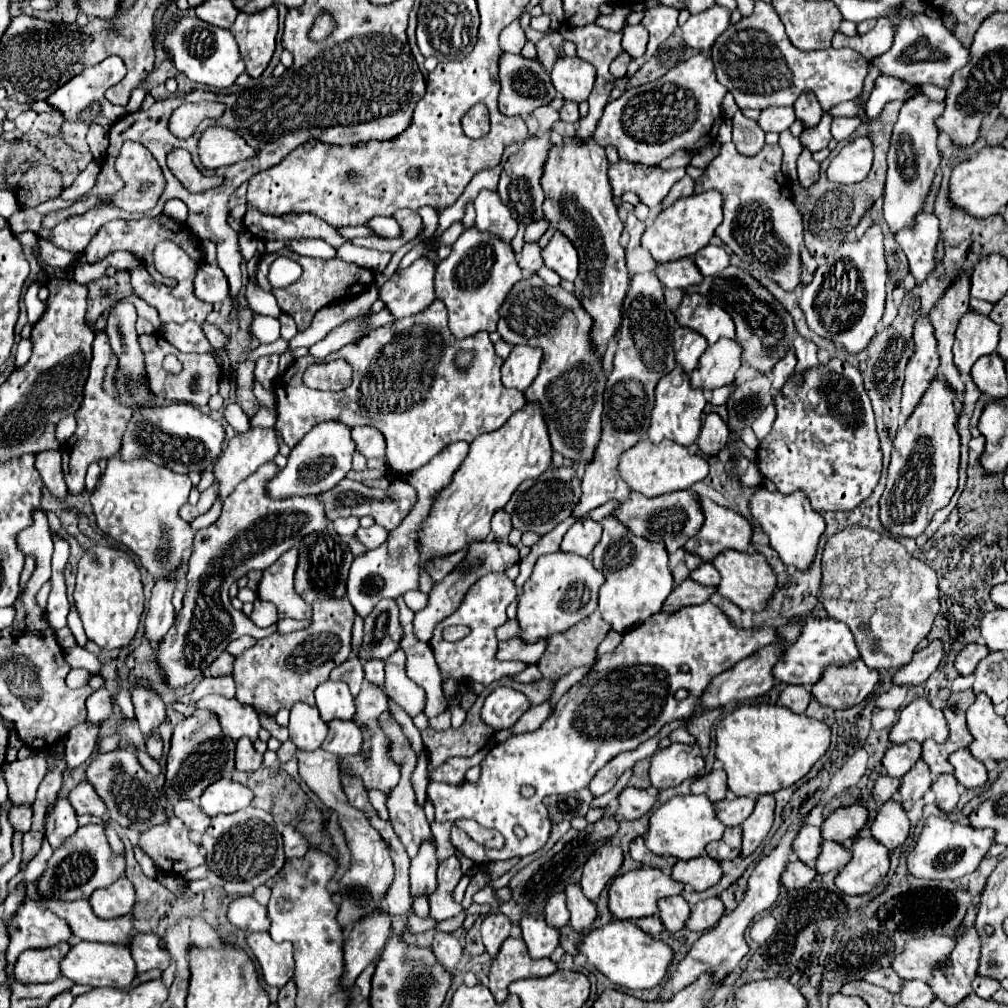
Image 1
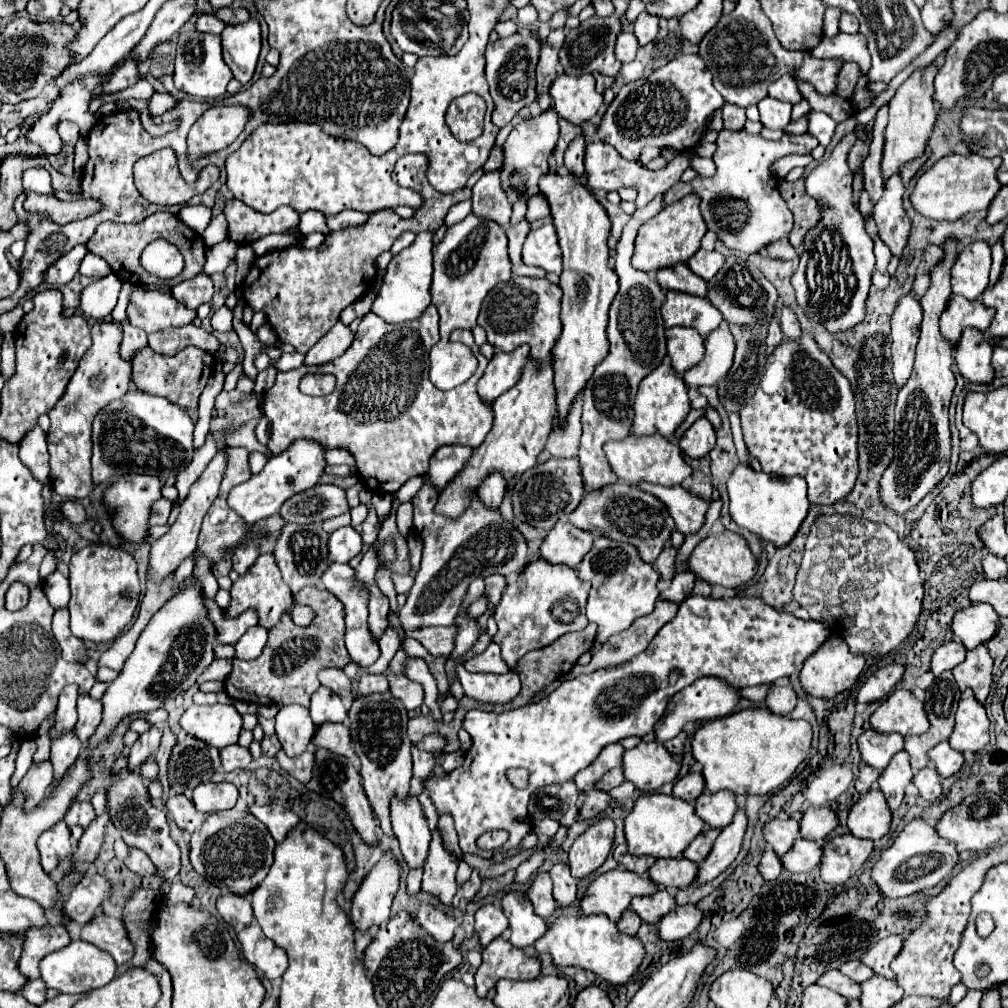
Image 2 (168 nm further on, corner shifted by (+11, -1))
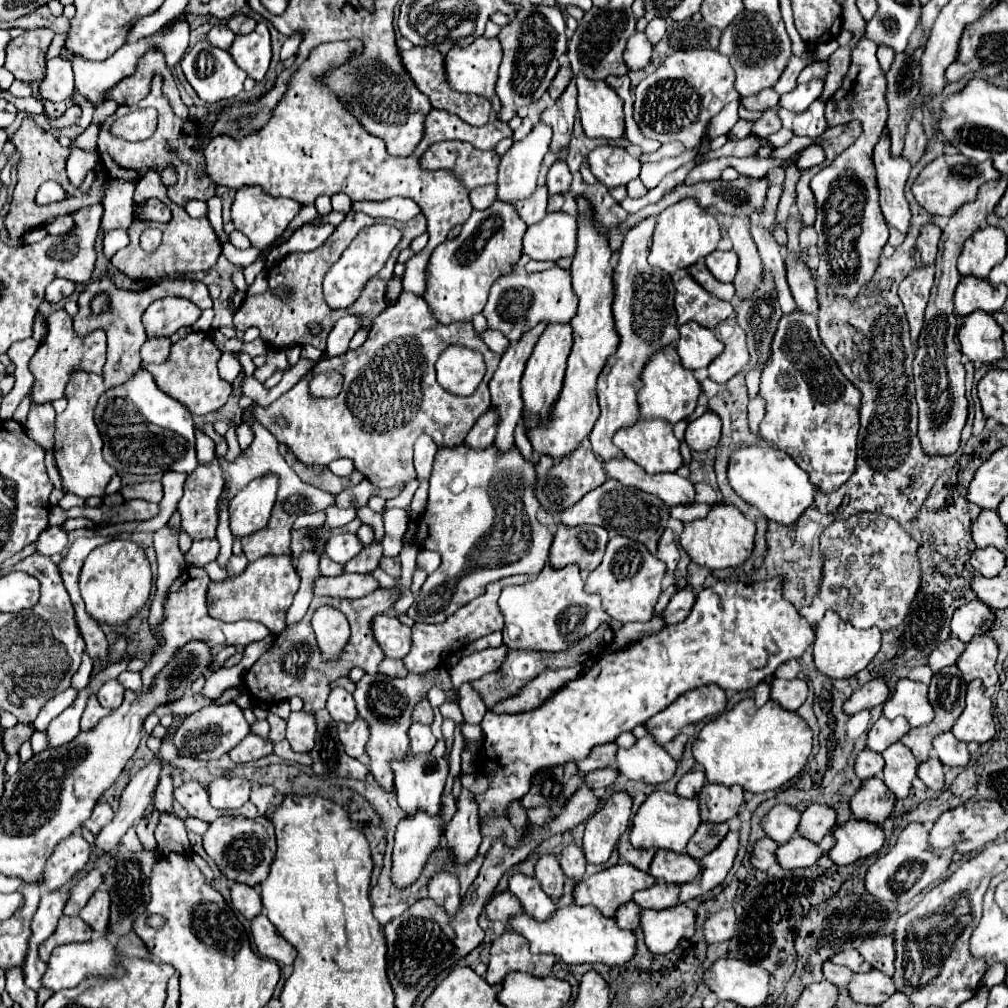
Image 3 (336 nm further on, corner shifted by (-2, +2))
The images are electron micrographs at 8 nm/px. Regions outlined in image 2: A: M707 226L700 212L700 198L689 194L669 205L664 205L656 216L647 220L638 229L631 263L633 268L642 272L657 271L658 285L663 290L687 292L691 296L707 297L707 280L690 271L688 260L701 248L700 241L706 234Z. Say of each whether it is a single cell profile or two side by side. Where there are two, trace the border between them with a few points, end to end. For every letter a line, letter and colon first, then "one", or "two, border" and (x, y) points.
A: two, border (686, 263), (679, 262), (656, 270)

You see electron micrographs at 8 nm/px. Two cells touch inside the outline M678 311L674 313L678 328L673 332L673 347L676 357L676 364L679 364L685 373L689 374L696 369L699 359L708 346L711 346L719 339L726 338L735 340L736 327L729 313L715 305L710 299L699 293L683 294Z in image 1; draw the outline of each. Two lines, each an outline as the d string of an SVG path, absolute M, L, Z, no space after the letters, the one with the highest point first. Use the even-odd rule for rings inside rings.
M699 293L683 294L678 311L674 313L678 326L697 331L711 346L719 339L735 340L736 327L729 313Z
M681 326L676 328L672 338L676 364L679 364L685 373L691 373L696 369L701 355L708 347L707 339L697 331Z

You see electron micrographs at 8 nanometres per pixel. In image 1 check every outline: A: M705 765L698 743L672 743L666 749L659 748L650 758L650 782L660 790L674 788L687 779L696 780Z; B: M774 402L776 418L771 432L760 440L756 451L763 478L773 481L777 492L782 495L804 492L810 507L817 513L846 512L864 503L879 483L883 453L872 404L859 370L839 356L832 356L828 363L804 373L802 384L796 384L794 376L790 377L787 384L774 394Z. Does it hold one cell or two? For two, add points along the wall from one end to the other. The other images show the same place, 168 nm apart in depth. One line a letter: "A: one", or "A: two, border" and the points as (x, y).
A: one
B: one

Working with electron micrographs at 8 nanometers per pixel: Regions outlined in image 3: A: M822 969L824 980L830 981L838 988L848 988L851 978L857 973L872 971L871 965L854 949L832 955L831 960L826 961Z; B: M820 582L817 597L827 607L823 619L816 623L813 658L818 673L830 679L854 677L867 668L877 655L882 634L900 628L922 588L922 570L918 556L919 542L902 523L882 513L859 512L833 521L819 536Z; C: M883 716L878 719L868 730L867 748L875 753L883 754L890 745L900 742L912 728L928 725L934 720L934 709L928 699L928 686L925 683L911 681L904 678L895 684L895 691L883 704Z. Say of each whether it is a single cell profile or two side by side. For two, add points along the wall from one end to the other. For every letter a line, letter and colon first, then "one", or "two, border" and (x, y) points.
A: two, border (829, 960), (843, 964), (856, 973)
B: two, border (827, 610), (833, 610), (856, 628), (868, 629), (876, 627), (882, 633)
C: two, border (883, 716), (892, 719), (901, 715), (912, 727)

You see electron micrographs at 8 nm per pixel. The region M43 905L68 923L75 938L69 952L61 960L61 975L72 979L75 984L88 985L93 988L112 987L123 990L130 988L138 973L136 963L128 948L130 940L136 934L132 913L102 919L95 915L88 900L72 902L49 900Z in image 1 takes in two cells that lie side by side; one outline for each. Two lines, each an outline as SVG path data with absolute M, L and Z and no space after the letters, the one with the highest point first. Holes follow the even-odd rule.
M49 900L43 905L68 923L75 940L129 946L130 940L136 934L133 928L134 915L132 913L102 919L95 915L88 900L72 902Z
M75 940L67 955L61 960L61 975L72 979L75 984L88 985L93 988L112 987L128 990L137 977L136 963L130 955L128 946Z

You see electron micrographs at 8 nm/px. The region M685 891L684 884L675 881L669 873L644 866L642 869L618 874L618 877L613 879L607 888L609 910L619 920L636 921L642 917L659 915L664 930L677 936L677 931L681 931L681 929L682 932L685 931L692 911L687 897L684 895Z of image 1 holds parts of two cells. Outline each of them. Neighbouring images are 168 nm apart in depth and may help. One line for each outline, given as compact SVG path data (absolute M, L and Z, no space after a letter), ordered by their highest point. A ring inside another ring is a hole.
M644 866L642 869L631 870L627 873L618 874L607 888L609 910L619 920L636 921L642 917L659 915L658 902L667 897L684 895L686 887L684 884L675 881L669 873L661 869Z
M676 895L661 899L658 910L664 930L670 934L678 935L677 931L685 931L687 920L691 916L692 908L685 895Z

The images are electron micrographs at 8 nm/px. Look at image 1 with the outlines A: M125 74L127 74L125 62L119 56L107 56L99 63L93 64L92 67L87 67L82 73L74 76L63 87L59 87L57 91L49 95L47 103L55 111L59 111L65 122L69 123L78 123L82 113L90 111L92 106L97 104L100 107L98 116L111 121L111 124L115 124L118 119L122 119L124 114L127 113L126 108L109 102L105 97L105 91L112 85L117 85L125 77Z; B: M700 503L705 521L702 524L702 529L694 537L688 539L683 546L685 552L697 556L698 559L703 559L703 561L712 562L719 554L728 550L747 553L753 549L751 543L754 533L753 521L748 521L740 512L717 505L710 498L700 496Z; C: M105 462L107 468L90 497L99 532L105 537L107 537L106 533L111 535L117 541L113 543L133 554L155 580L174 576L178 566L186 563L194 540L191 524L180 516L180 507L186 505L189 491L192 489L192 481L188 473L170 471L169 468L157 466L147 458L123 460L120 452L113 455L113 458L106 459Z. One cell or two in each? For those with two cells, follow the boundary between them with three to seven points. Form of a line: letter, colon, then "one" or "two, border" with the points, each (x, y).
A: one
B: one
C: one

